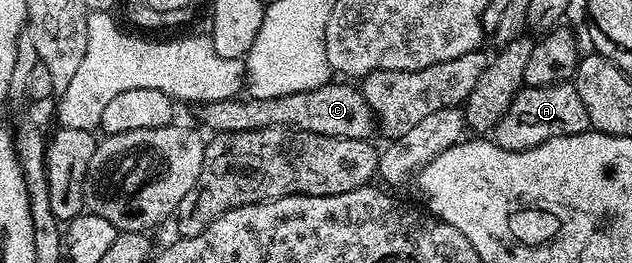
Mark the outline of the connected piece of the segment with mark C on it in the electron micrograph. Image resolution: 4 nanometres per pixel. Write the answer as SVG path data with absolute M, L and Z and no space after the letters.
M331 80L320 88L292 92L288 96L275 98L239 96L228 100L203 102L197 110L199 120L214 134L248 132L263 130L269 126L280 126L292 130L307 130L320 136L366 140L371 137L369 134L375 133L376 130L374 113L372 108L368 108L368 100L364 100L361 89L342 80Z

